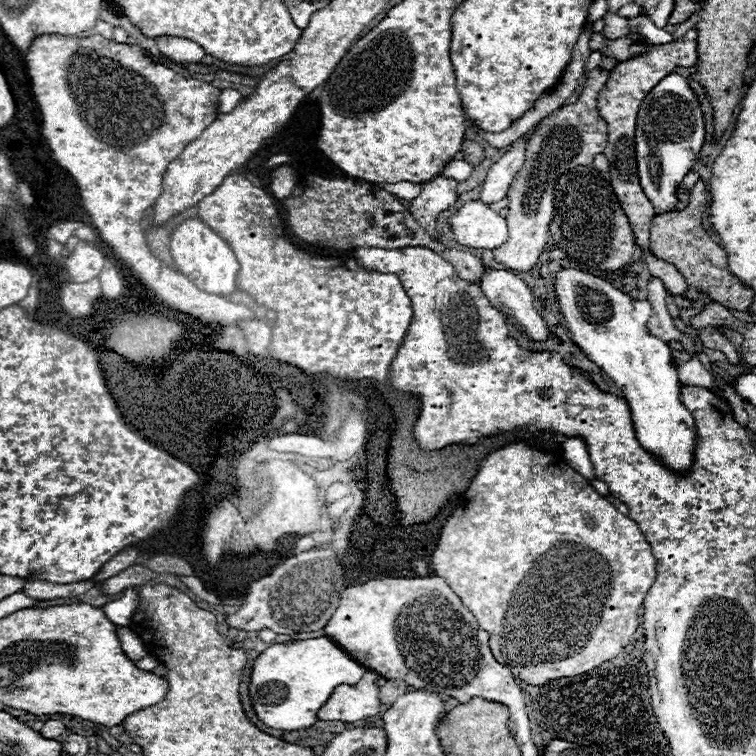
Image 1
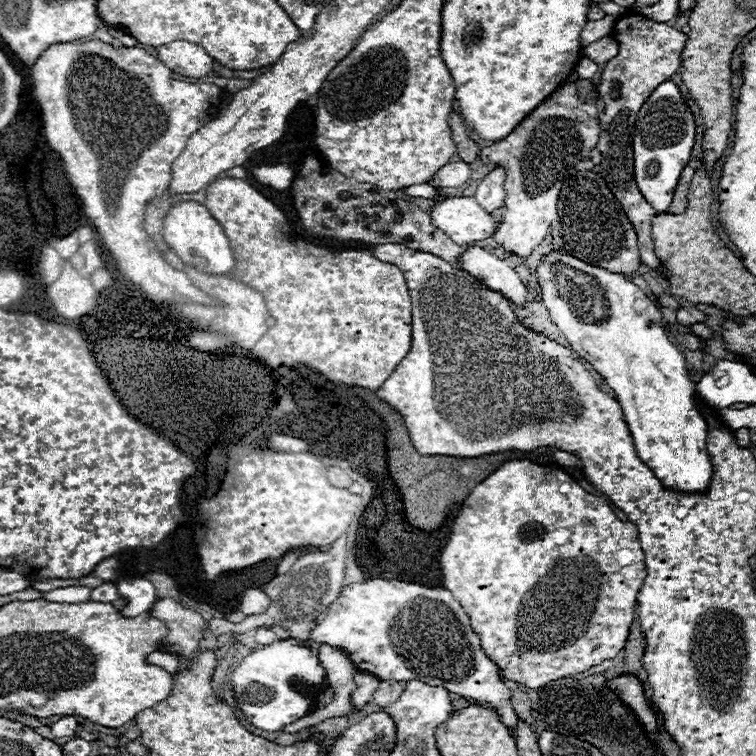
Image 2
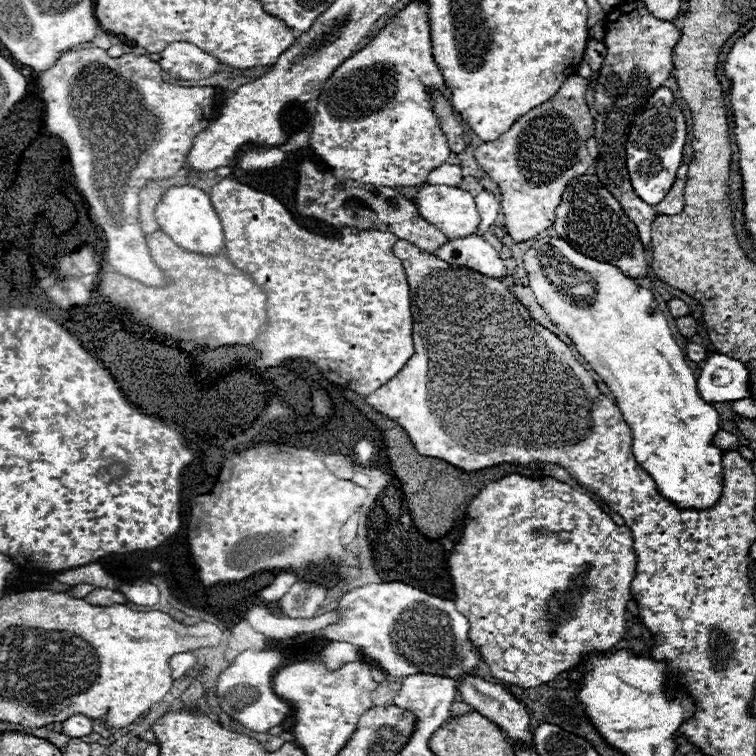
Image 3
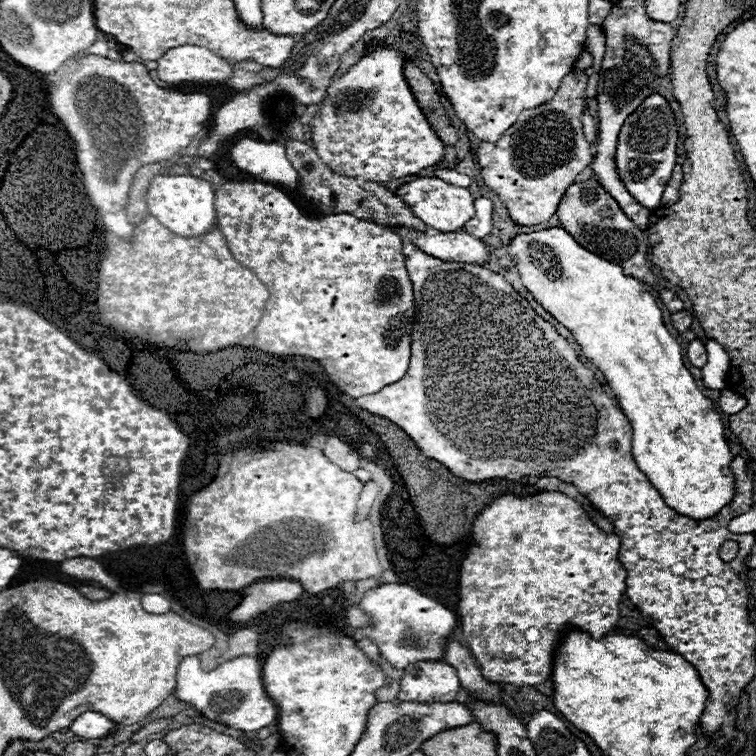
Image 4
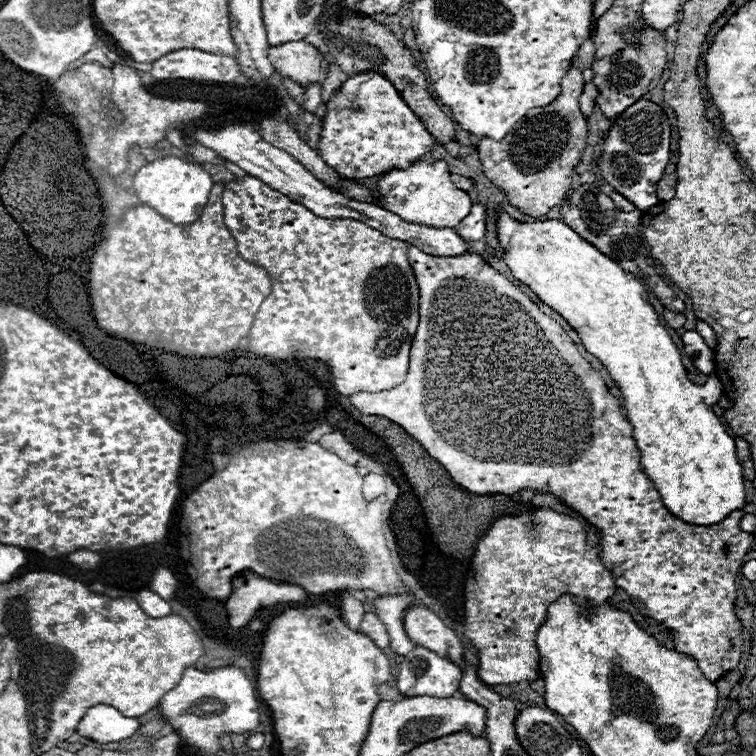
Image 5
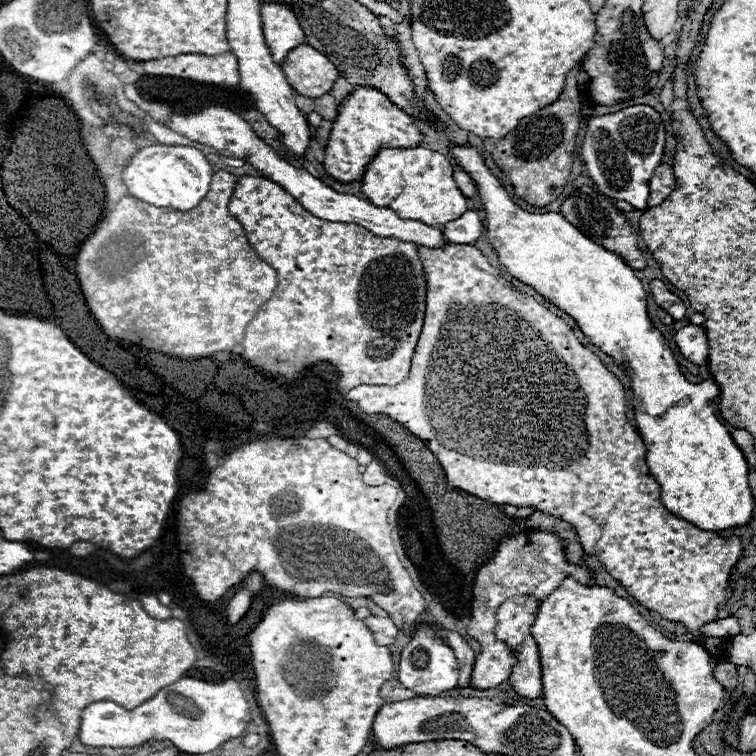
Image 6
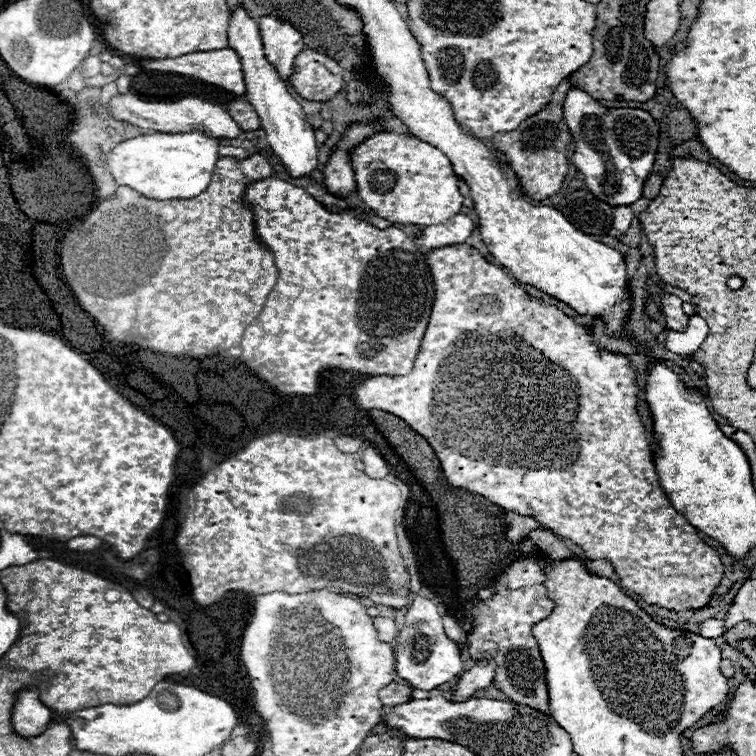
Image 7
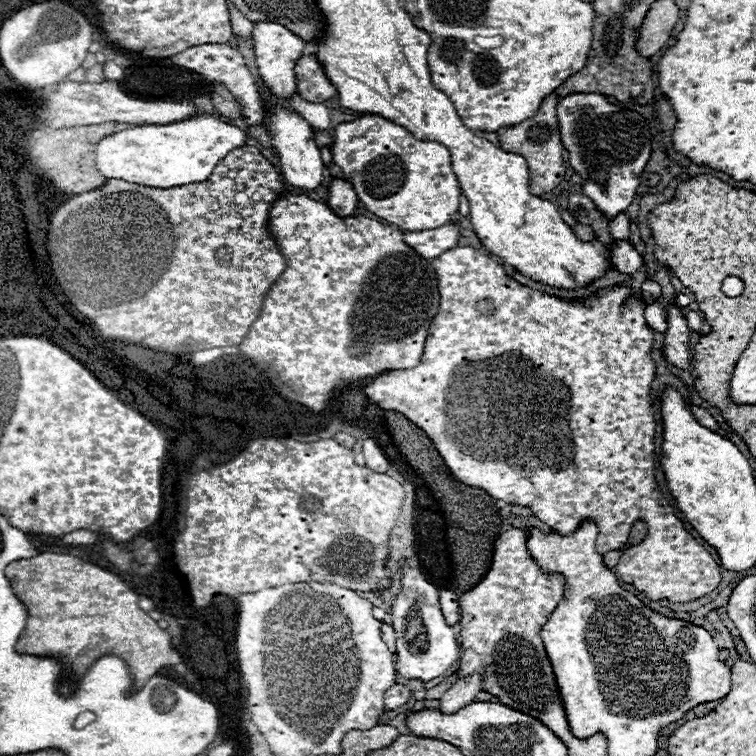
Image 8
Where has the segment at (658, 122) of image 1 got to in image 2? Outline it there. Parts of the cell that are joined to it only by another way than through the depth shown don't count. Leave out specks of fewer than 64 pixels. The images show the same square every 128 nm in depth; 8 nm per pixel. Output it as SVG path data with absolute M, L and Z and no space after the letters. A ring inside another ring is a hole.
M670 80L662 82L644 102L644 106L638 112L638 120L634 124L634 178L638 182L640 194L648 200L650 206L658 214L666 212L672 202L672 192L678 184L678 178L688 164L692 146L696 136L696 122L686 106L678 86Z

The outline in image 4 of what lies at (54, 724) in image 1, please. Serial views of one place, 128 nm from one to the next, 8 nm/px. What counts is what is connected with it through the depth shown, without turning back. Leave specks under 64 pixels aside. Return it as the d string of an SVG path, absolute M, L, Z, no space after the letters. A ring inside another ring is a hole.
M84 712L74 720L70 730L82 738L108 738L118 732L118 724L100 712Z

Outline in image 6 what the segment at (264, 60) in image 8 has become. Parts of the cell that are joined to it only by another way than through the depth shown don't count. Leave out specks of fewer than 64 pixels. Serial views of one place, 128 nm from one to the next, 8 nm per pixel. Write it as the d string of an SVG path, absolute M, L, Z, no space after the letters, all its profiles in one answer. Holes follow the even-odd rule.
M284 4L262 6L262 30L276 64L282 64L290 50L304 44L304 32L292 10Z

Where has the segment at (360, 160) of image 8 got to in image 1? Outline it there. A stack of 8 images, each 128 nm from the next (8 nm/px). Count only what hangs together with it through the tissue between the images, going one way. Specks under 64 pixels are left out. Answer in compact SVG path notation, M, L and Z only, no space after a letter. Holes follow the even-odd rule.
M484 202L462 204L462 208L448 218L448 224L454 240L470 248L494 250L508 238L506 220Z

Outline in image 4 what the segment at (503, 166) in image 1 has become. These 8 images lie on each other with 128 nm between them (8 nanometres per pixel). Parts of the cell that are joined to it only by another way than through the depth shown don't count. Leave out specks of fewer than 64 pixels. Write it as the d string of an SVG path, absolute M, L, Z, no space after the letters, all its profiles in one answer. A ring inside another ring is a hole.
M478 198L474 200L474 206L476 206L476 214L472 220L468 220L464 224L464 232L466 234L472 234L474 238L484 238L490 234L492 230L492 200L488 198Z

